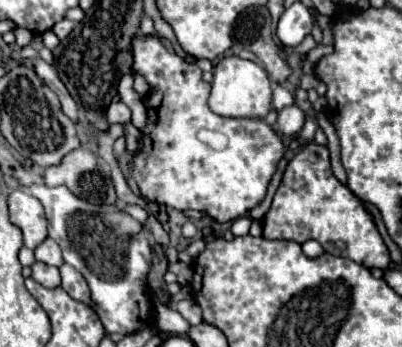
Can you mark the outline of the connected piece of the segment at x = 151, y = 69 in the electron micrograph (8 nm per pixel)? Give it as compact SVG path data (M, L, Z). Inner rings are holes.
M135 34L135 42L131 42L131 48L133 48L133 72L141 74L153 90L145 98L147 122L141 128L141 136L143 136L139 140L141 146L131 156L131 176L137 182L141 196L175 210L189 210L189 208L205 210L217 222L229 222L239 216L245 216L263 200L269 180L275 174L279 160L283 158L283 142L277 136L277 132L269 124L265 124L265 120L241 118L241 122L235 122L231 118L221 118L213 114L207 106L211 84L203 80L201 68L197 64L183 60L175 52L167 50L159 34L151 34L151 36ZM201 128L223 132L223 136L227 138L225 150L217 152L209 144L201 142L197 138L197 130Z

